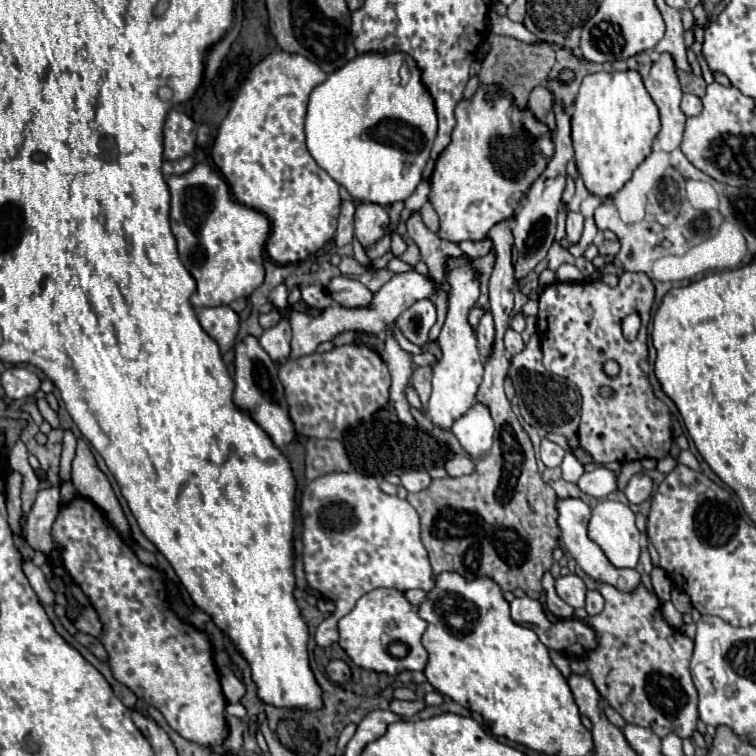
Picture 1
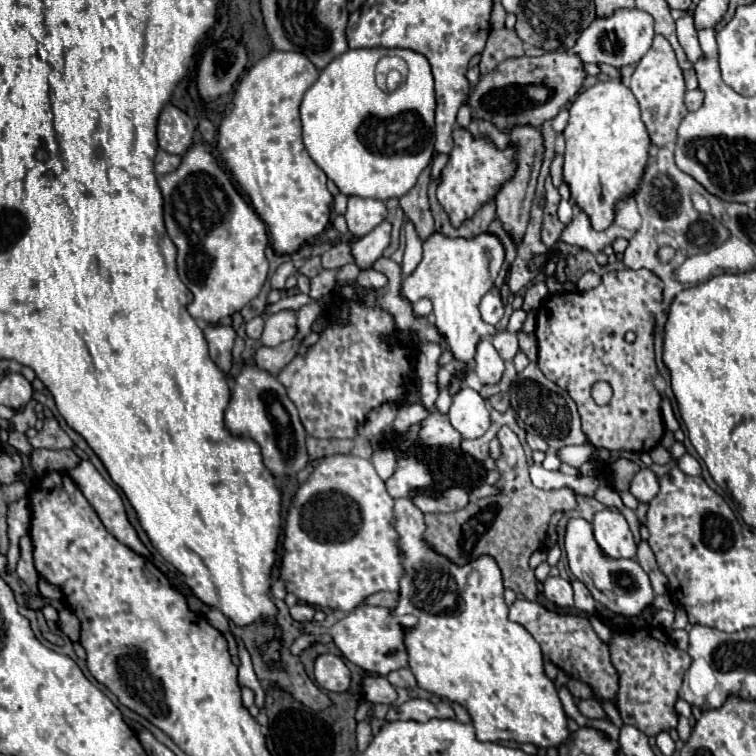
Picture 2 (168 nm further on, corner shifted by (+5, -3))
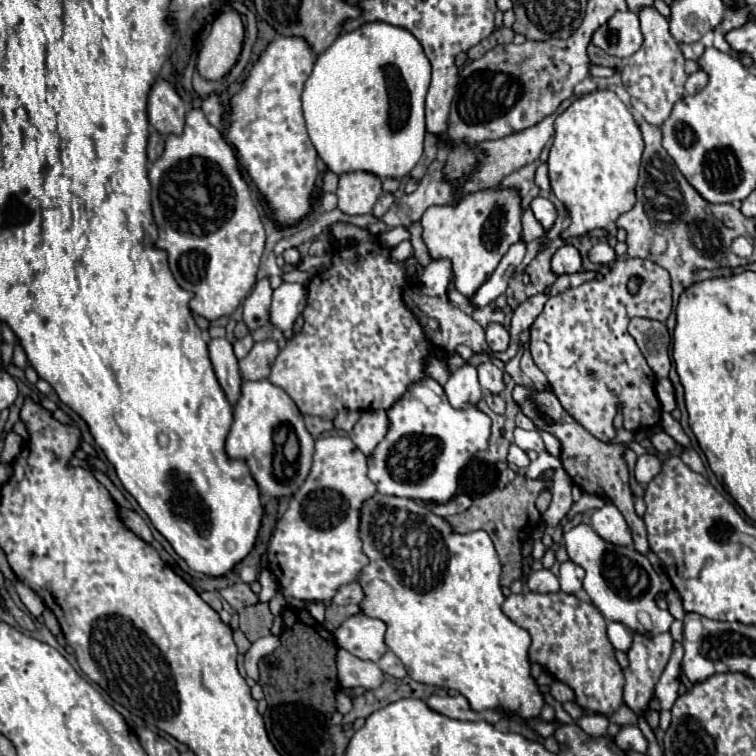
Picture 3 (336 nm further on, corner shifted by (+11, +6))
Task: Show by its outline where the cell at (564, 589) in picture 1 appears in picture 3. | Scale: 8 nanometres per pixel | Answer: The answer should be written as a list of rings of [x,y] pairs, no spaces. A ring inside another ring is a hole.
[[[540,569],[532,571],[532,575],[528,577],[528,589],[536,593],[554,593],[560,591],[560,583],[550,569]]]

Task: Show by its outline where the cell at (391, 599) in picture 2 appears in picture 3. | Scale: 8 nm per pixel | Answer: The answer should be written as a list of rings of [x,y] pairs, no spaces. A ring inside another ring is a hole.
[[[354,581],[354,583],[348,583],[348,585],[340,587],[340,591],[336,593],[334,601],[336,601],[338,605],[348,605],[348,603],[360,605],[360,603],[364,601],[364,591],[362,591],[360,583],[358,583],[358,581]]]

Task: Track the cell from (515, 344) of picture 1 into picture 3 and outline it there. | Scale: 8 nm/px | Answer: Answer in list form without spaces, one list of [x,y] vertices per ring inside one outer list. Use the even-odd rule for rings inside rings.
[[[490,323],[488,329],[486,329],[486,343],[492,351],[506,351],[508,349],[508,343],[510,343],[510,335],[508,335],[508,329],[500,323]]]

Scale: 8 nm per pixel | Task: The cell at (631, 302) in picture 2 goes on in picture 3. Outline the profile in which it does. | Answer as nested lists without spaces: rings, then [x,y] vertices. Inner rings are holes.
[[[620,257],[614,261],[608,275],[602,279],[592,279],[582,283],[580,287],[566,289],[554,297],[550,297],[544,305],[544,311],[536,317],[530,327],[530,353],[538,369],[546,375],[548,383],[552,385],[556,397],[560,399],[562,407],[582,425],[586,427],[596,439],[612,441],[616,431],[612,427],[612,419],[618,409],[624,415],[624,429],[638,433],[646,427],[654,427],[660,421],[660,401],[654,391],[654,371],[648,367],[644,355],[640,353],[632,335],[628,335],[626,327],[630,319],[644,317],[666,321],[672,311],[672,287],[670,275],[666,269],[656,265],[650,259],[632,259]],[[630,277],[640,279],[638,293],[628,291]]]

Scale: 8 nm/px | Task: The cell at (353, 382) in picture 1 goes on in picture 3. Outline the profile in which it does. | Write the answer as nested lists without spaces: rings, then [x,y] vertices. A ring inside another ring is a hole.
[[[340,223],[332,227],[332,237],[348,237],[352,245],[348,245],[348,249],[336,249],[332,267],[310,279],[304,327],[280,351],[268,379],[294,399],[302,415],[316,415],[328,421],[332,421],[340,409],[390,409],[414,381],[428,375],[444,385],[450,375],[442,359],[444,353],[428,345],[424,331],[400,301],[400,285],[408,281],[404,263],[390,263],[390,251],[382,247],[378,237],[368,229]]]

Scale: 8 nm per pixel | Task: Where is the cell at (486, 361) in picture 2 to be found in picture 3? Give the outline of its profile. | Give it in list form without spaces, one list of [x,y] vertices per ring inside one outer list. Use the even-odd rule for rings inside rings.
[[[492,361],[480,363],[480,365],[476,365],[476,369],[478,369],[480,385],[482,385],[486,391],[490,391],[490,393],[500,393],[500,391],[504,391],[504,381],[502,381],[504,371],[498,369]]]

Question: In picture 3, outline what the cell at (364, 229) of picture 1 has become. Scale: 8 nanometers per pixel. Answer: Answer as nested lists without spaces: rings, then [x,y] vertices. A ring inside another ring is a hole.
[[[344,173],[338,183],[338,209],[344,215],[366,215],[372,213],[374,203],[382,195],[378,177],[370,173]]]

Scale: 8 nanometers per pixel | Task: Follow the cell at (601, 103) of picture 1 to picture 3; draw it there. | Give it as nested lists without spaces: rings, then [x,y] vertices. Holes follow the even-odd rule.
[[[596,89],[578,97],[556,117],[556,133],[548,157],[550,185],[568,209],[570,225],[574,223],[574,229],[578,229],[576,235],[608,227],[632,209],[642,151],[644,141],[630,107],[610,89]]]

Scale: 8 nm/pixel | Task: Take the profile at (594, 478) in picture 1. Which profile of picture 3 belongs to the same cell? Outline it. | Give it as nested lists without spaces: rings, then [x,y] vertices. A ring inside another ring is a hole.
[[[516,445],[510,447],[510,451],[508,451],[508,461],[514,463],[516,467],[520,467],[520,469],[528,469],[528,465],[530,465],[528,455],[526,455],[520,447],[516,447]]]

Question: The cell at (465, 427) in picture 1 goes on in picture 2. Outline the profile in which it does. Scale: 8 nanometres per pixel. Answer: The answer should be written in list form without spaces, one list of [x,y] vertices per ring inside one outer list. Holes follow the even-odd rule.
[[[468,386],[460,388],[458,394],[452,396],[452,406],[448,416],[452,426],[466,440],[482,436],[490,426],[490,410],[486,408],[486,400]]]

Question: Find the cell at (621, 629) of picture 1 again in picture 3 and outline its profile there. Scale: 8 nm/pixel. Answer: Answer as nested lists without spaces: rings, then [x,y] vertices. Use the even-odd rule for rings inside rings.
[[[634,633],[634,641],[632,647],[628,649],[628,667],[624,669],[624,677],[626,677],[626,685],[624,685],[624,703],[636,713],[644,713],[648,711],[650,699],[654,697],[654,687],[670,659],[672,653],[672,635],[670,633],[660,633],[660,635],[642,635],[642,633]]]

